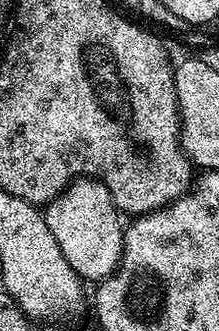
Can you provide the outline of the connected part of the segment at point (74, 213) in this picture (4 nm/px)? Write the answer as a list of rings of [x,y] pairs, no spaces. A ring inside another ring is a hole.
[[[77,178],[43,209],[46,226],[58,242],[58,250],[70,262],[81,281],[99,282],[115,272],[124,253],[125,221],[110,190],[101,180]]]

